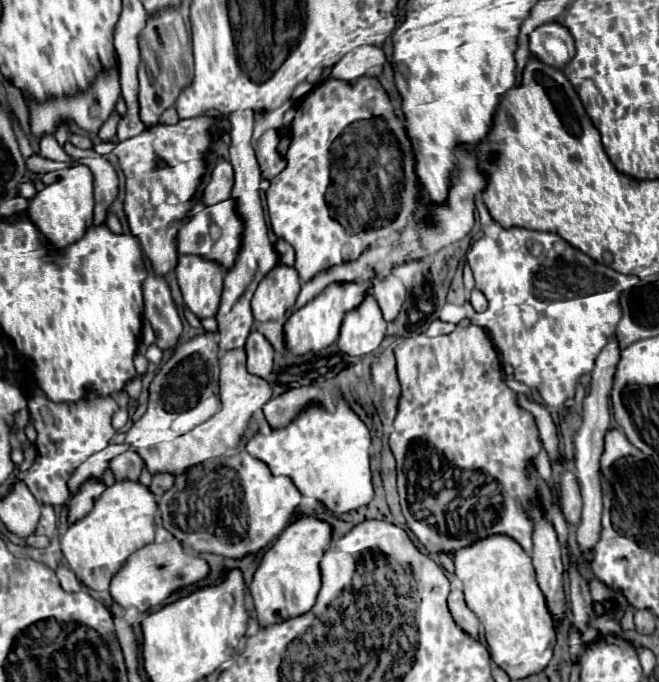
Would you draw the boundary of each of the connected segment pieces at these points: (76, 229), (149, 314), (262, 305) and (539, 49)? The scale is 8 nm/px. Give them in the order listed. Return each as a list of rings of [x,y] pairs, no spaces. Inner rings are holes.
[[[70,165],[68,169],[60,171],[56,183],[46,185],[42,191],[36,193],[28,207],[30,219],[40,227],[40,231],[54,243],[54,247],[68,247],[70,243],[82,237],[82,231],[92,223],[92,209],[94,209],[94,177],[86,165]]]
[[[148,275],[144,281],[144,317],[156,333],[156,345],[166,351],[174,349],[182,335],[182,321],[172,301],[168,283],[158,275]]]
[[[274,267],[258,285],[252,297],[252,313],[256,321],[284,321],[286,309],[290,309],[298,297],[300,281],[292,267]]]
[[[546,23],[530,33],[530,53],[546,65],[563,68],[575,56],[575,42],[566,27]]]

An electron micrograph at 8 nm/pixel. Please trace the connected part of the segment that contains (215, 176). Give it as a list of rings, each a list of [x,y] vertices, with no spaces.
[[[218,157],[218,163],[212,171],[212,179],[206,185],[206,195],[202,195],[202,201],[208,205],[220,203],[222,199],[228,199],[232,195],[234,187],[234,169],[228,159]]]

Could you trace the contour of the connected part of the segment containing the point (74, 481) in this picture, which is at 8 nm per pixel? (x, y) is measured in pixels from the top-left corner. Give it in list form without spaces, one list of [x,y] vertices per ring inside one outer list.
[[[110,443],[106,449],[102,449],[102,451],[94,453],[94,455],[90,455],[90,457],[74,471],[74,475],[70,477],[70,481],[68,481],[70,491],[76,493],[76,491],[80,489],[80,485],[82,485],[84,481],[88,481],[88,479],[102,481],[102,475],[104,475],[104,471],[106,471],[106,467],[110,465],[112,457],[116,457],[116,455],[128,451],[128,449],[130,449],[130,445],[126,445],[126,443],[122,443],[122,445]]]

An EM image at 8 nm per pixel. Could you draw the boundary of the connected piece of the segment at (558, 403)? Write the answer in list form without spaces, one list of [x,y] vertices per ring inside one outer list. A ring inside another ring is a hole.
[[[520,227],[502,229],[496,239],[480,237],[468,251],[468,263],[472,267],[476,289],[480,289],[488,299],[488,309],[484,313],[476,313],[468,317],[474,325],[488,331],[494,347],[500,353],[502,363],[510,363],[514,367],[514,379],[536,389],[546,407],[562,407],[566,399],[574,397],[576,383],[582,373],[590,373],[594,369],[594,359],[602,351],[602,347],[614,335],[616,325],[622,317],[618,297],[624,289],[630,289],[638,283],[638,277],[624,275],[614,271],[612,267],[598,263],[570,247],[556,233],[530,231]],[[528,241],[534,241],[534,253],[528,249]],[[522,305],[530,305],[538,311],[538,321],[532,327],[526,327],[522,319]]]

